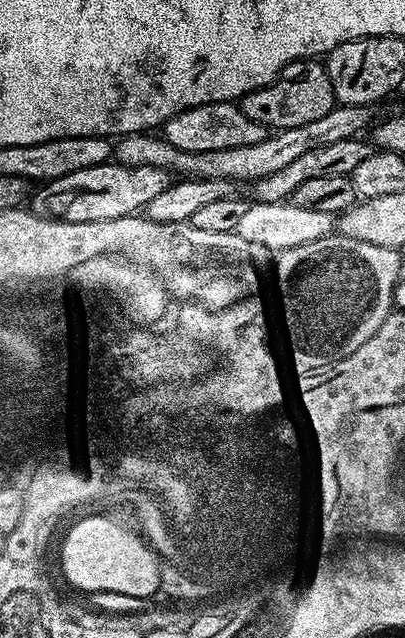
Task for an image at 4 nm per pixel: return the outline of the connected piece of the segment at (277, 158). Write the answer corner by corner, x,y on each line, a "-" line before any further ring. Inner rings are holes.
335,104
334,109
328,111
328,115
323,115
321,119
316,119
316,123
303,123
300,127
279,129
271,132
264,139
260,139
260,143
248,143
248,147
228,147
224,151
204,151
203,153
180,151
161,136
151,135
149,132
127,133
113,146
112,153
117,164
120,165
156,167
174,175
181,175
186,179
199,181
220,179
235,183
249,183
264,175
272,175
283,167
288,167
288,163
293,163
299,155
316,151
316,147
326,147
341,139
358,137
361,129
375,120
374,111
369,105

